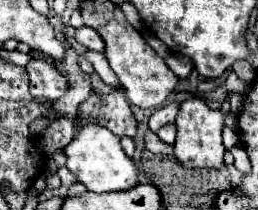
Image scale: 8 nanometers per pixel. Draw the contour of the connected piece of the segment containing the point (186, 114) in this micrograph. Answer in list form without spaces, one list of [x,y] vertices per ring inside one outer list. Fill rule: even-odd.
[[[187,98],[179,106],[177,114],[177,142],[175,142],[175,158],[179,164],[187,168],[221,168],[223,166],[223,122],[225,116],[221,110],[209,108],[201,98]]]

